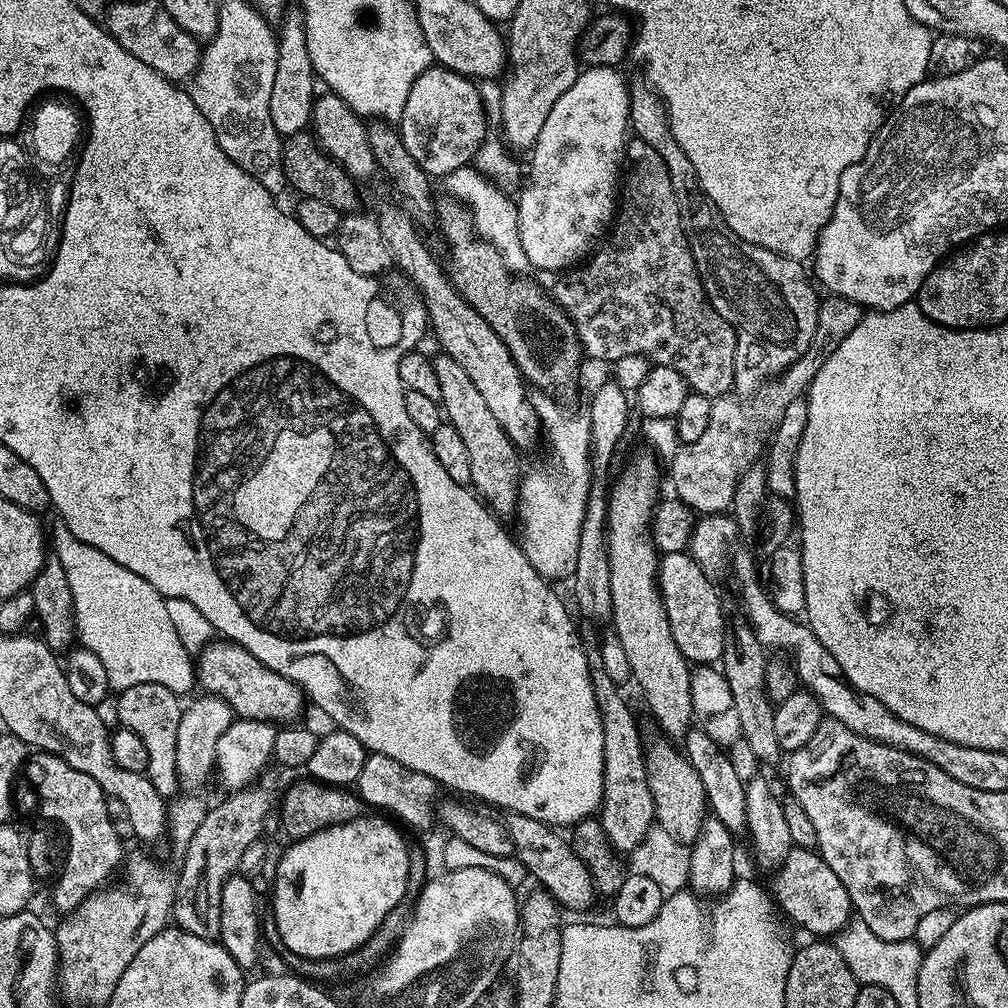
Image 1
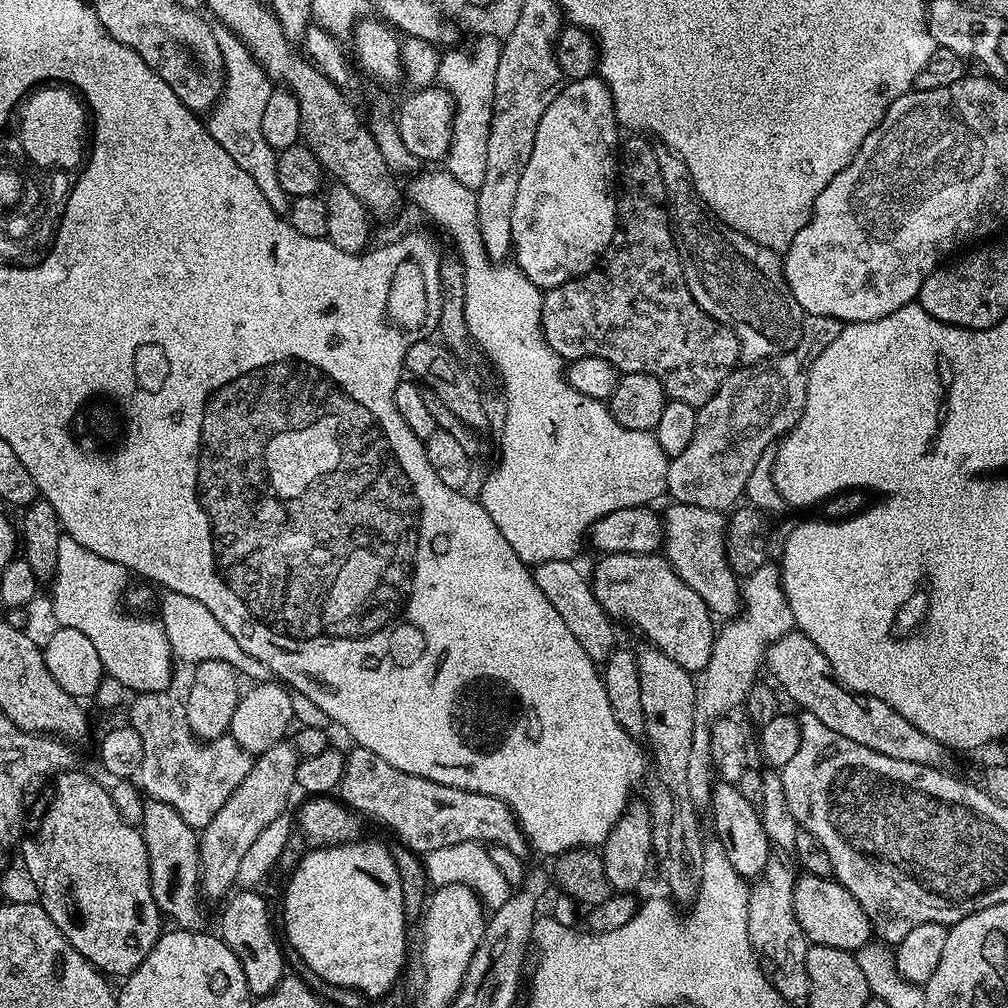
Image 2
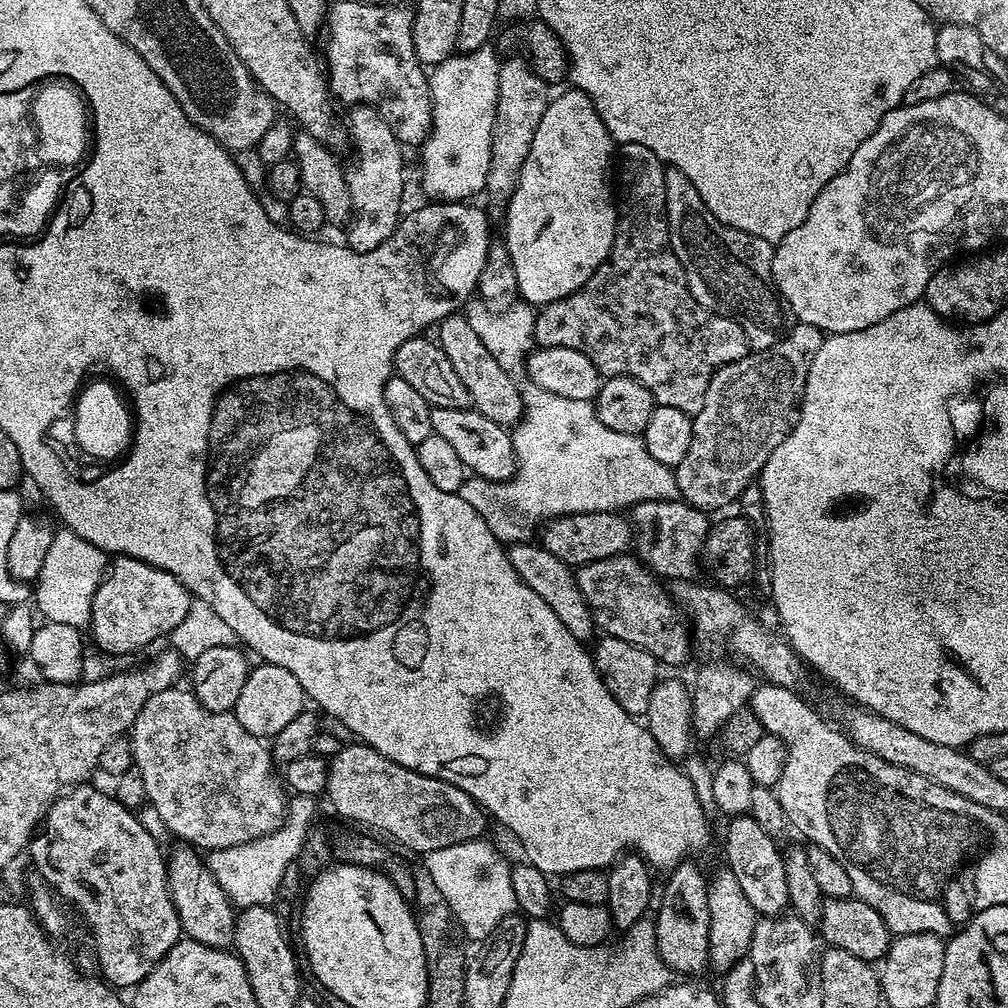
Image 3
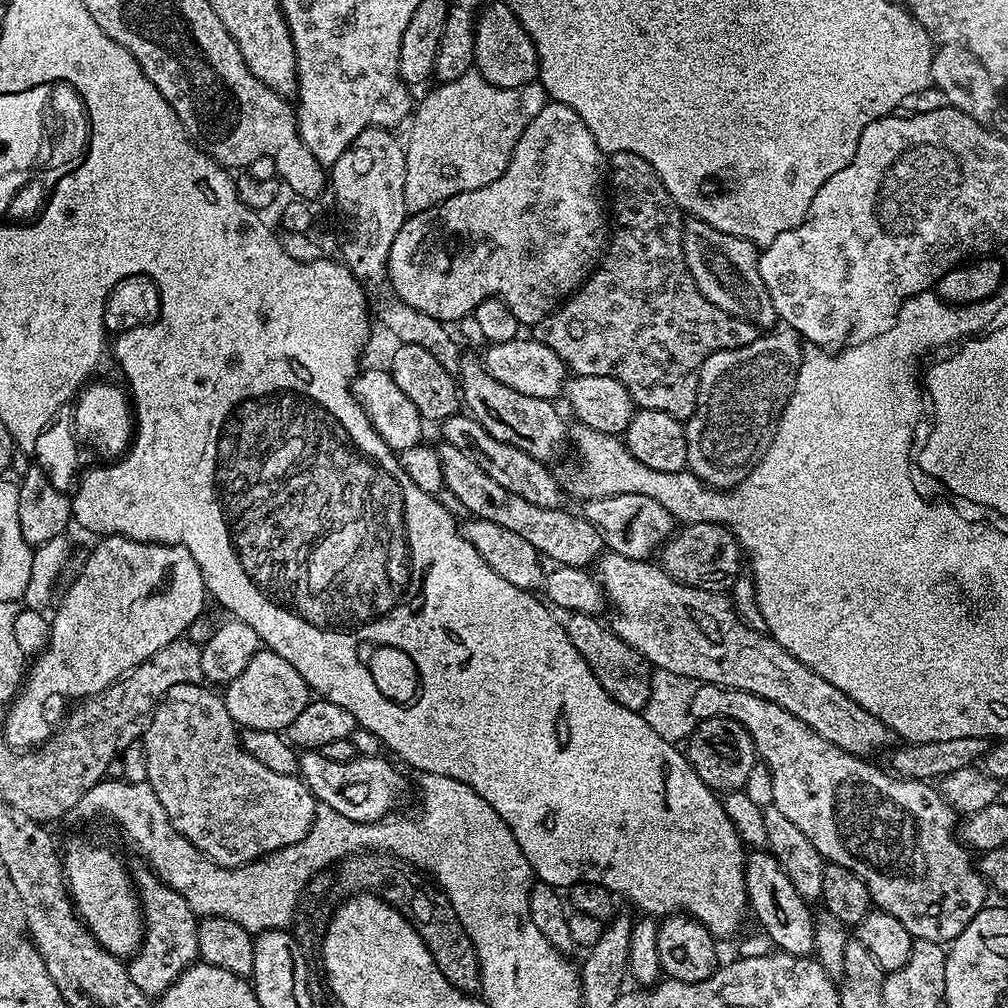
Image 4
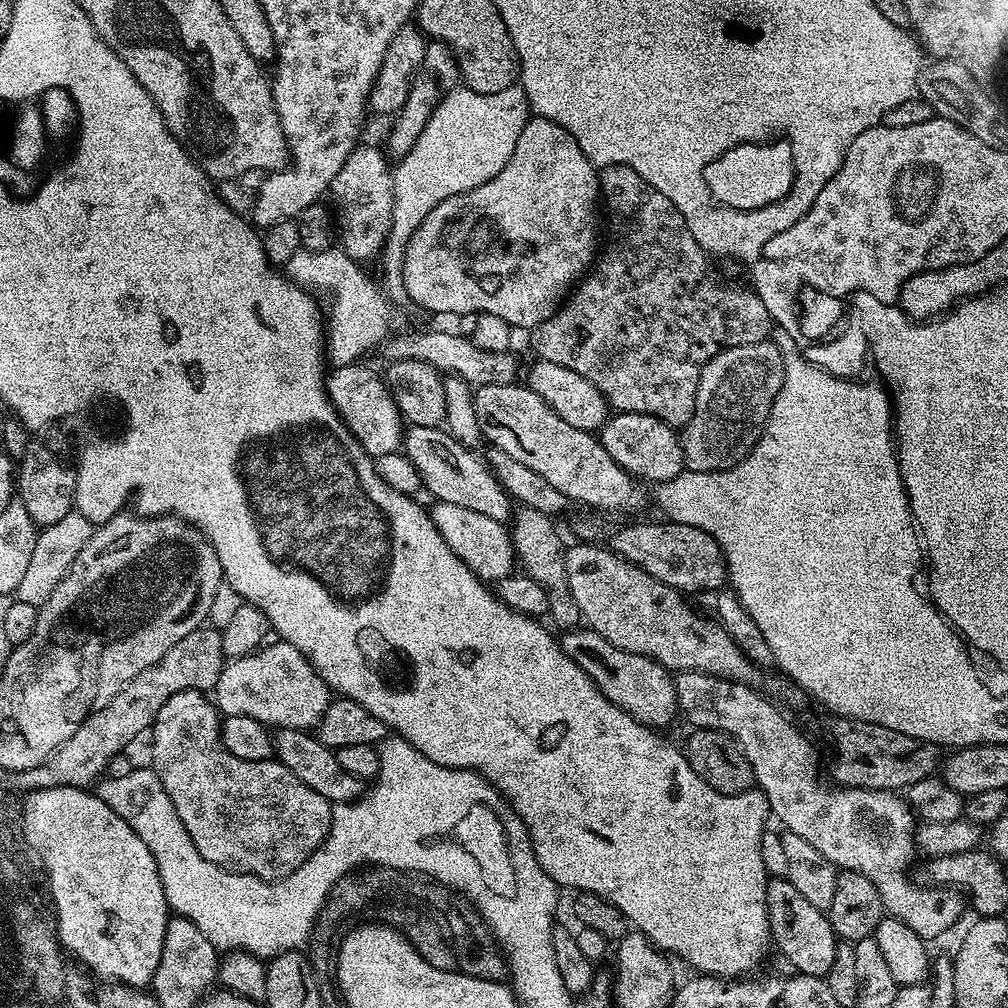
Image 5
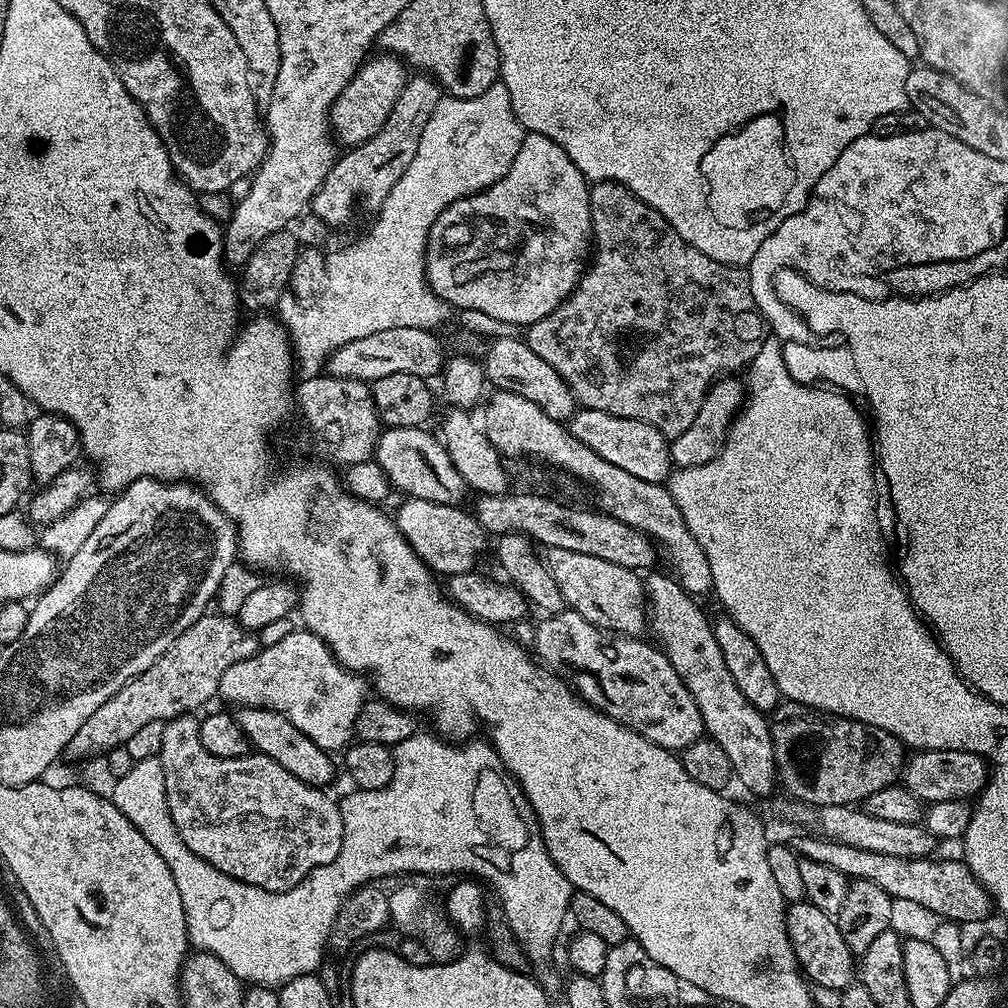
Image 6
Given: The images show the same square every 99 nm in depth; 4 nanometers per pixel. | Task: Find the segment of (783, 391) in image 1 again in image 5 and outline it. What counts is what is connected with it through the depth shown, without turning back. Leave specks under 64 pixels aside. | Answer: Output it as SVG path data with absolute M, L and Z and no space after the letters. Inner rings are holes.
M771 339L750 342L746 346L730 346L718 354L714 354L714 358L710 358L710 362L706 362L706 366L700 372L700 381L698 382L696 401L694 402L694 414L690 418L690 422L684 425L682 435L680 436L680 445L684 451L685 469L689 472L721 472L723 468L731 468L736 461L744 459L744 457L751 452L752 447L756 445L756 439L762 434L764 423L768 421L768 415L774 406L774 398L778 394L778 390L782 386L783 381L784 359L780 353L779 346L777 346L777 344L773 344Z

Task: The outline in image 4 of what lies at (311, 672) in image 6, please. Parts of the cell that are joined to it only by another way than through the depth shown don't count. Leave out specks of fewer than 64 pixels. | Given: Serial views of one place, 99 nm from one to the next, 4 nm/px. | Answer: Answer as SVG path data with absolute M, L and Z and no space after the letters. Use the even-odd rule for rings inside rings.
M261 650L254 658L250 658L246 670L242 670L242 674L238 674L238 678L234 678L234 682L230 682L223 689L222 695L230 718L235 720L241 729L253 728L259 732L280 732L287 730L290 722L294 722L294 718L302 714L310 699L310 689L302 674L298 674L298 670L294 670L294 666L286 662L286 658L278 658L278 654Z

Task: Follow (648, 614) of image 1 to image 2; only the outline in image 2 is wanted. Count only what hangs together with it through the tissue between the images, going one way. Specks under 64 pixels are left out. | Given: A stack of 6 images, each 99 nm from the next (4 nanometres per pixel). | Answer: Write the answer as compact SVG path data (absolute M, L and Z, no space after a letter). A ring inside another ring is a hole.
M651 646L635 653L638 677L641 682L642 709L645 714L646 744L650 758L656 762L659 784L671 797L682 796L682 800L693 800L687 785L687 764L690 759L690 742L694 738L696 717L696 682L693 673L682 670L678 662L666 658L662 650Z

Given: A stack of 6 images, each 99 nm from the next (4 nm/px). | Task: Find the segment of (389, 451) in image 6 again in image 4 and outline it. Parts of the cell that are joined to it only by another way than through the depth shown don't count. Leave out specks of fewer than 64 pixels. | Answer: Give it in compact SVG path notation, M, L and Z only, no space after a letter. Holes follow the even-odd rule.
M441 443L438 451L447 495L452 495L468 511L469 517L506 526L506 530L526 538L526 542L530 542L530 546L534 546L545 561L553 560L551 563L556 566L565 564L571 568L587 569L601 555L600 531L584 515L576 513L575 516L561 508L534 506L526 502L526 498L510 494L510 490L502 490L502 486L498 486L498 482L494 482L486 470L481 470L460 450L454 450L454 446Z

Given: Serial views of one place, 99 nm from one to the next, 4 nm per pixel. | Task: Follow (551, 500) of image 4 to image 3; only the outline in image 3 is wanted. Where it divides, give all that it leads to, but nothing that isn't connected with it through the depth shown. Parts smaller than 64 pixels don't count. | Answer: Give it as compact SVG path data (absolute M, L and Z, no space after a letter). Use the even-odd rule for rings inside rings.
M433 408L430 422L433 433L450 442L450 447L458 453L458 458L462 458L465 469L473 477L503 482L516 473L512 434L505 425L486 418L481 412L454 408Z

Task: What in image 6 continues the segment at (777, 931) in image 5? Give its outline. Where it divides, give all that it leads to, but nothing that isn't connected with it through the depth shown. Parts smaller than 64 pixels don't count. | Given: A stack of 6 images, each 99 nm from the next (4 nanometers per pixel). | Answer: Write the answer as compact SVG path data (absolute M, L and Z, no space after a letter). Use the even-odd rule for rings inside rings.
M807 902L789 903L786 911L788 933L791 934L792 945L796 948L796 961L800 964L801 973L817 989L843 990L853 983L858 976L858 960L846 944L846 938L842 938L842 930L838 930L835 919L818 910L818 906Z

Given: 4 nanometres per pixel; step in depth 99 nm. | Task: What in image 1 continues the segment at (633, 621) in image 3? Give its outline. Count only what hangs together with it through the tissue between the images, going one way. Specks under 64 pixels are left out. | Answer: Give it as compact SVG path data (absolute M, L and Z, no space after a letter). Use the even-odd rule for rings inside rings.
M687 551L665 552L658 560L658 583L666 618L670 624L670 634L674 636L674 642L678 642L678 650L684 659L696 666L715 665L724 654L726 608L720 605L720 596L712 585L715 584L713 577L706 575Z

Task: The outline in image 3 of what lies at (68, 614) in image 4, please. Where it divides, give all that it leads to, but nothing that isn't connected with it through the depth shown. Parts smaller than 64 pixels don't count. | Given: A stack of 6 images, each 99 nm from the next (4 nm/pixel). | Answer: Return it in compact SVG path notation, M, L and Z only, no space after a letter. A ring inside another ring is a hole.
M116 556L93 596L90 631L97 649L115 658L168 638L185 618L194 597L174 574L138 558Z

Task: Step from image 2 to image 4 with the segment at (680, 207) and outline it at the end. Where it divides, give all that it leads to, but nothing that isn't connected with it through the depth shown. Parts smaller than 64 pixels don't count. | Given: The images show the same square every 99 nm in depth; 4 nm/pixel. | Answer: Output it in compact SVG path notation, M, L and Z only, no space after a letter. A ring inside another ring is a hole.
M695 218L685 219L680 233L686 266L698 290L702 290L707 300L714 302L718 310L726 310L726 314L750 322L758 330L772 330L777 327L778 317L774 302L766 290L766 282L762 282L757 245L740 236L714 230L714 226Z

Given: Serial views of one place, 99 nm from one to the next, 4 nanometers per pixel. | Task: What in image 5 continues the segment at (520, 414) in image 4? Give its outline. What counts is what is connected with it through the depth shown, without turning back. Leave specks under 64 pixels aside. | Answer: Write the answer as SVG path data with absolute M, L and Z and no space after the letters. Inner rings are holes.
M523 383L482 384L474 393L474 413L481 437L488 439L491 447L522 462L522 466L530 466L530 470L542 474L554 490L562 490L569 502L577 500L606 512L636 512L643 506L644 492L640 489L643 487L606 454L599 439L593 433L562 422L562 418Z

